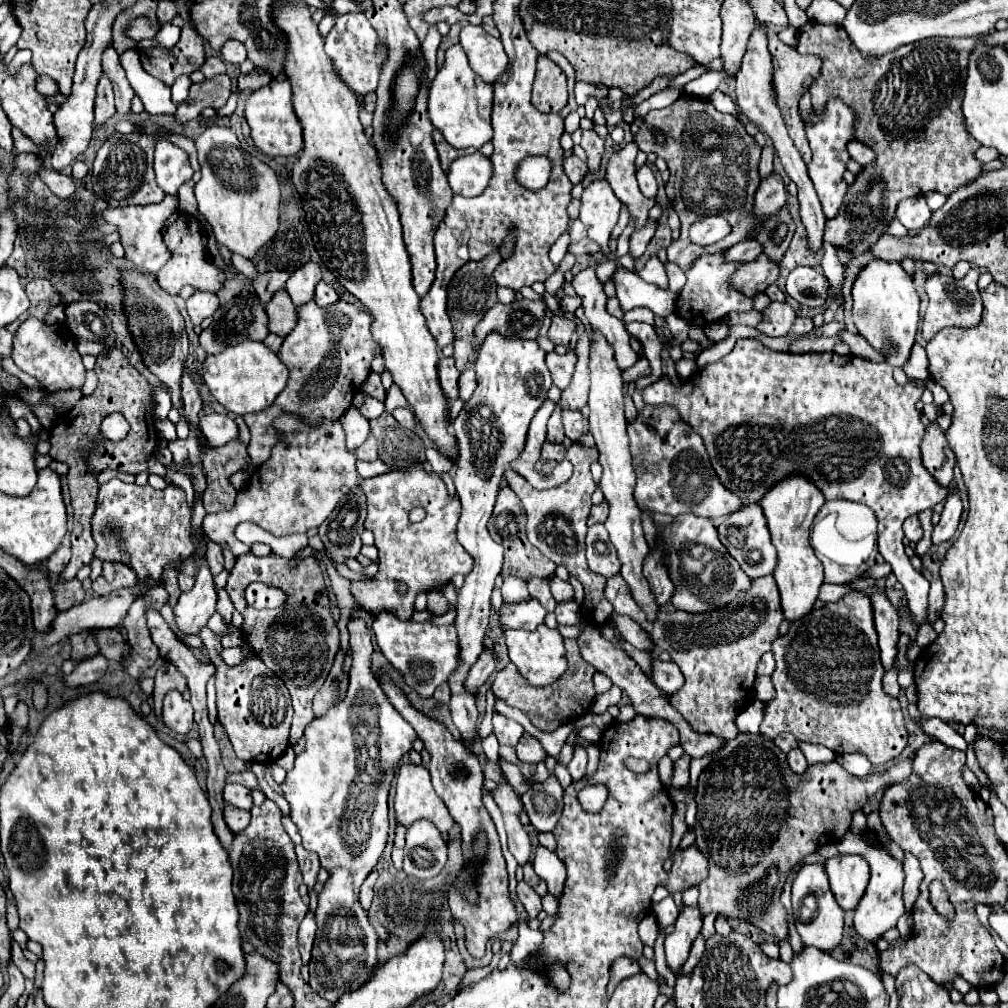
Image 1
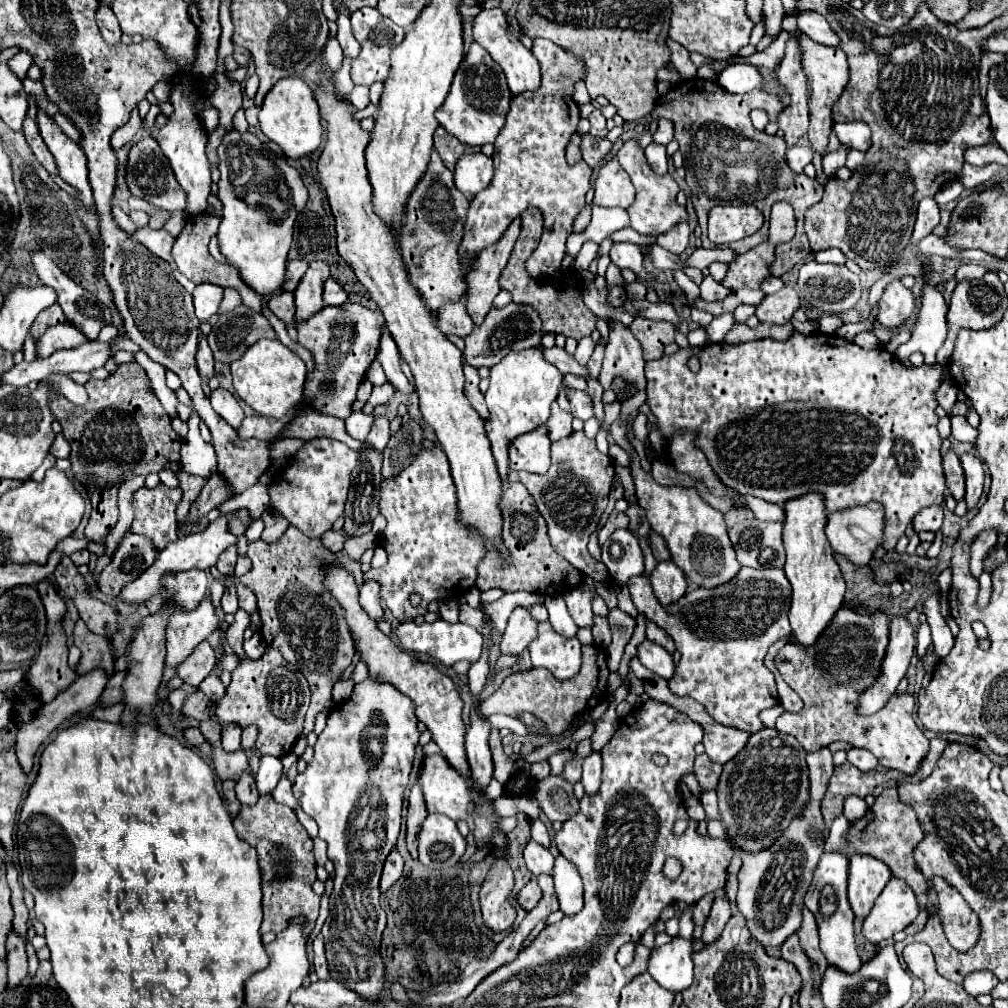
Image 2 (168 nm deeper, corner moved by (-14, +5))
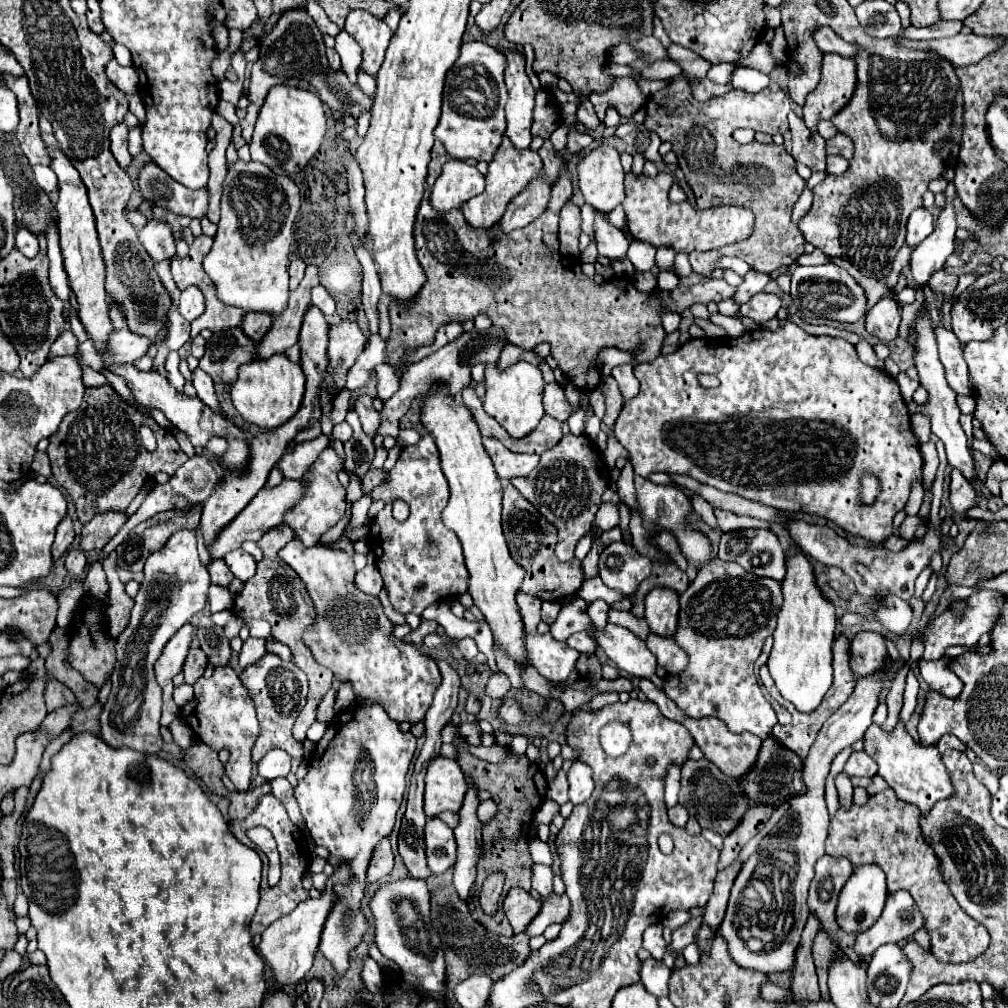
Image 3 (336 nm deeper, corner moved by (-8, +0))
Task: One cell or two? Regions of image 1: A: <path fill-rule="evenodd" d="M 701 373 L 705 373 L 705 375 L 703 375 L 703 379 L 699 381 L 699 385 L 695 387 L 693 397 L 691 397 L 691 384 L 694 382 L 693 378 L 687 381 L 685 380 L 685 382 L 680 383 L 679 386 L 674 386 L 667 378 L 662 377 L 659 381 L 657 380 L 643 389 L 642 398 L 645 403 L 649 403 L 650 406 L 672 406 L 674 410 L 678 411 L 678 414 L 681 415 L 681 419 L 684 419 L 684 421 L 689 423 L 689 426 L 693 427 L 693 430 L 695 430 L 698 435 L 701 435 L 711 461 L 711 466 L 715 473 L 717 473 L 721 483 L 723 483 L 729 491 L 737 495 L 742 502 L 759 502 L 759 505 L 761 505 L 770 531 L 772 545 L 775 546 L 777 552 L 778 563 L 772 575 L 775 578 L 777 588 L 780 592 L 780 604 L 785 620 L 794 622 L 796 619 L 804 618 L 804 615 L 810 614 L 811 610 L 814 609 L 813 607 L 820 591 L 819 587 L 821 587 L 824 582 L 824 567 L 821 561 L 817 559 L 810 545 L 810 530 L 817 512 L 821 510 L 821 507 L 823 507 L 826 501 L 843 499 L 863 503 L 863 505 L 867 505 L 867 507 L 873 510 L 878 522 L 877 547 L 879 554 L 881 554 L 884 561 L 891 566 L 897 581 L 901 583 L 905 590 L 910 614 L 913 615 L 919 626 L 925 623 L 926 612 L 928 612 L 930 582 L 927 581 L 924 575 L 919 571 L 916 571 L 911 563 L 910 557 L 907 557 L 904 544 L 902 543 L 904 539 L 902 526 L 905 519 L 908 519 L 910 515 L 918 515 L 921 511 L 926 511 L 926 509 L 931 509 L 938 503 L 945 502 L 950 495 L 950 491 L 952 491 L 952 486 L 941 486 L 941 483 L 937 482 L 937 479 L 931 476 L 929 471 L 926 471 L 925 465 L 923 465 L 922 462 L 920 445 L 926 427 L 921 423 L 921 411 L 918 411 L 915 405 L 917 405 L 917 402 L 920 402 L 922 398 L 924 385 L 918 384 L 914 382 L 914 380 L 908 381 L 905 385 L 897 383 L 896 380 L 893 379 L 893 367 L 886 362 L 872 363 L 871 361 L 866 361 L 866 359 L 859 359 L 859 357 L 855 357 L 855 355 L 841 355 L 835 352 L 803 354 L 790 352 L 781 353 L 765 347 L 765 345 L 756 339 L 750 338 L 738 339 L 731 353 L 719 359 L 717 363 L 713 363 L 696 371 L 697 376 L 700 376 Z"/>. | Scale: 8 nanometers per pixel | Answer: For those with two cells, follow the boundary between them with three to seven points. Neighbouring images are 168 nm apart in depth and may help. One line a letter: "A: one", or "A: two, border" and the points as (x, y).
A: two, border (826, 500), (817, 487), (804, 474), (791, 473), (777, 481), (762, 496), (759, 502)

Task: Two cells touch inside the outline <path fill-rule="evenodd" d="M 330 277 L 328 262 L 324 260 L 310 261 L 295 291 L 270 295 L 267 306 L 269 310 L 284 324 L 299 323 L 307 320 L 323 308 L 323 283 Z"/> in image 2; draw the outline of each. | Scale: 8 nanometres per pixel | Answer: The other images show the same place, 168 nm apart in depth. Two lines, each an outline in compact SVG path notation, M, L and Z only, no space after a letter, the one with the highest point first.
M324 260L310 261L308 270L292 292L296 311L294 323L307 320L323 308L326 308L322 299L323 283L330 277L328 262Z
M280 291L268 298L267 306L279 320L285 322L284 324L294 323L296 306L291 292Z

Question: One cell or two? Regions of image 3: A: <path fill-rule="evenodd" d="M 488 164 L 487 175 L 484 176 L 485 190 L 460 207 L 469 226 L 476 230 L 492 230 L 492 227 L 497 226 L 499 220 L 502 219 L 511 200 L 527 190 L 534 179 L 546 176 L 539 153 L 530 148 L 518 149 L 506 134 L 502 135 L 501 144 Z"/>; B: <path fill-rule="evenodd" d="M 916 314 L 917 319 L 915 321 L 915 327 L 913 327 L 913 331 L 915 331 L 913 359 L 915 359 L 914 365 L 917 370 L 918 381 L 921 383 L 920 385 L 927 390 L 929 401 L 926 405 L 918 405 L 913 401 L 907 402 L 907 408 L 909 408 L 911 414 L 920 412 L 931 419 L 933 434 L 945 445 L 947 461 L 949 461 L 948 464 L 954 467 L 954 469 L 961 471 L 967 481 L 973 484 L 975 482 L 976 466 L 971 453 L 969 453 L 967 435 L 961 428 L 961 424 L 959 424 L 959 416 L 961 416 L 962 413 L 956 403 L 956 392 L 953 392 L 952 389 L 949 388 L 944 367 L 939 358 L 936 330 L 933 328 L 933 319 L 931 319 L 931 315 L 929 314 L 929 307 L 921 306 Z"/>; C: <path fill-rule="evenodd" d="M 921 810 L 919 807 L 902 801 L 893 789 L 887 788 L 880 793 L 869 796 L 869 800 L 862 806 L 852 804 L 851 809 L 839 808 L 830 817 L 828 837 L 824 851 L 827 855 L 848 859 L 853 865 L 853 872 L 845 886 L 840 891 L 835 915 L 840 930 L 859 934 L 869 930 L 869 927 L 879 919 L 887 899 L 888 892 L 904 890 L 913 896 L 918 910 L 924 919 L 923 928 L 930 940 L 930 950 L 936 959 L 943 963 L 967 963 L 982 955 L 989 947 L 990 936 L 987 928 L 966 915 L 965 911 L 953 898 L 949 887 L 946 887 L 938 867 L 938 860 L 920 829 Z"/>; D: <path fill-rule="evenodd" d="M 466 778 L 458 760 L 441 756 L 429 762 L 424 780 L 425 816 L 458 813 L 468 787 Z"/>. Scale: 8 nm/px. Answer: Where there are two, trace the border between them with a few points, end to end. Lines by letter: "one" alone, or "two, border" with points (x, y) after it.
A: one
B: one
C: two, border (854, 868), (859, 864), (876, 864), (884, 872), (886, 889), (888, 891)
D: one

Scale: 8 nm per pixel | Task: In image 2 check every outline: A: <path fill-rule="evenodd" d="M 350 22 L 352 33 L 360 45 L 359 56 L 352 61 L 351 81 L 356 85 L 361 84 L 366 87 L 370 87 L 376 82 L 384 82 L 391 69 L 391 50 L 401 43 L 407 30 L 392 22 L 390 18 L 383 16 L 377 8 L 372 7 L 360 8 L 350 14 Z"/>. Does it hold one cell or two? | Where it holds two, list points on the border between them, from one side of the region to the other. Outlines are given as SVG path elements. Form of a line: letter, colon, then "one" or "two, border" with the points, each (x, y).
A: one

